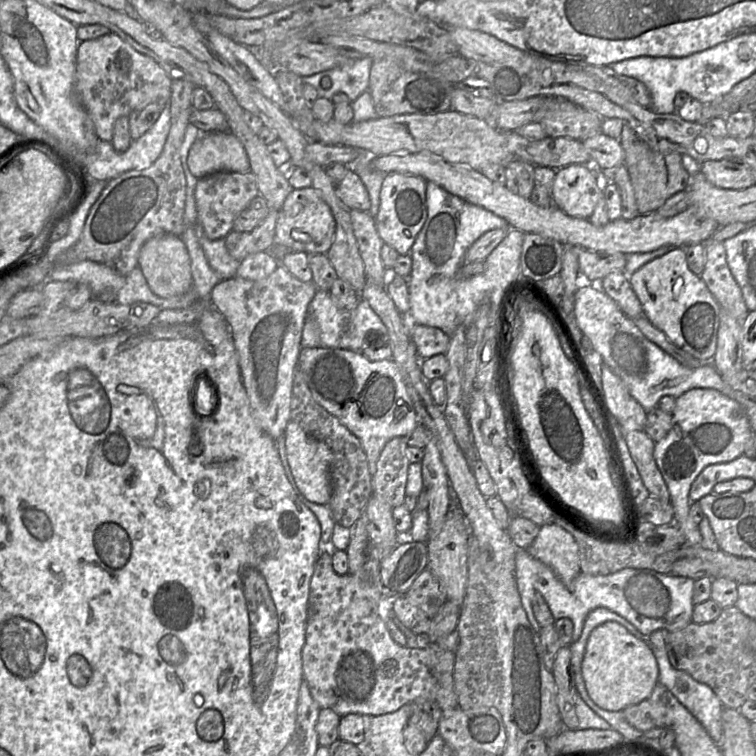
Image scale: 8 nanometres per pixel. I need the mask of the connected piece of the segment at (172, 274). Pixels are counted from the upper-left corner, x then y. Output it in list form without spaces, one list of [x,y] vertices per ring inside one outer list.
[[[162,233],[147,240],[140,249],[138,266],[152,292],[161,298],[187,293],[193,287],[191,260],[181,237]]]

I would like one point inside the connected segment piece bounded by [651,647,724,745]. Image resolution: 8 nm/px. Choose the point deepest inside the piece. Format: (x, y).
(701, 701)

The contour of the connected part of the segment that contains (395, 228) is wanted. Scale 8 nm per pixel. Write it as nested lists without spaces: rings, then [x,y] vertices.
[[[403,173],[385,176],[380,192],[380,206],[375,216],[375,226],[383,243],[393,247],[399,255],[410,254],[415,239],[427,218],[427,181],[420,177]]]

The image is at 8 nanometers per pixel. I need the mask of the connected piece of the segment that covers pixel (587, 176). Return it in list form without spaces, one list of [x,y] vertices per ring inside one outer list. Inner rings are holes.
[[[571,164],[557,169],[551,196],[553,204],[567,215],[590,219],[598,201],[604,197],[604,182],[592,165]]]

